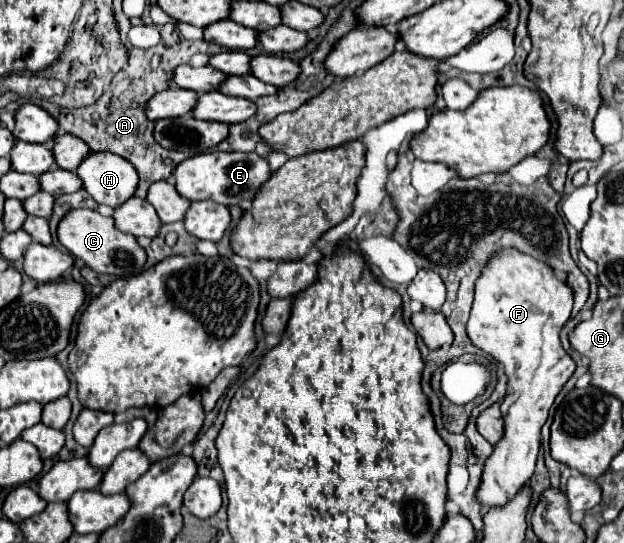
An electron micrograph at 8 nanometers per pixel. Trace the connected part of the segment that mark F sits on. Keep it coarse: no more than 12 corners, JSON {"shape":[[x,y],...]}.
{"shape":[[514,248],[474,284],[468,338],[500,362],[504,436],[476,500],[534,474],[540,428],[576,370],[572,290]]}

